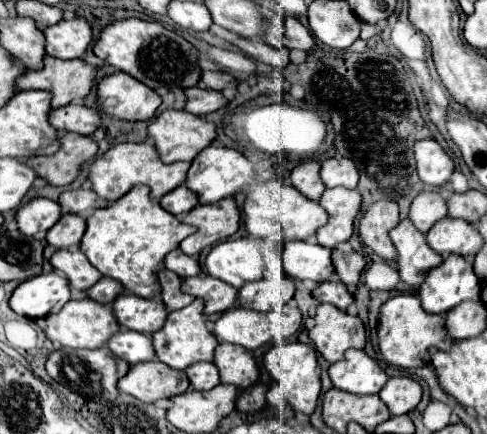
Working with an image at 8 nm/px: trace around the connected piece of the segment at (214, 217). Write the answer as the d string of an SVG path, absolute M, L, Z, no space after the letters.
M221 199L211 205L197 205L183 217L183 223L197 227L197 231L189 235L179 245L179 249L183 253L199 255L205 247L231 237L239 229L239 209L233 199Z

